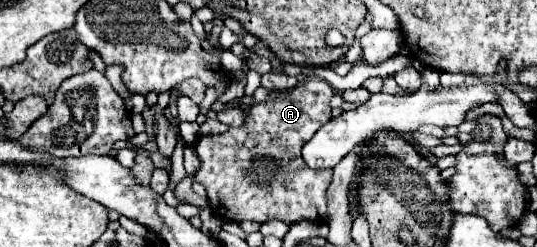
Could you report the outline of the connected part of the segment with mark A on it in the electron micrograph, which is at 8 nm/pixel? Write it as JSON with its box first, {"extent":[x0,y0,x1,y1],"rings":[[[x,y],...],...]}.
{"extent":[195,77,333,225],"rings":[[[311,77],[305,83],[289,91],[271,91],[267,101],[255,103],[241,127],[229,127],[225,133],[199,137],[195,143],[195,153],[201,161],[199,171],[195,173],[195,181],[207,189],[209,205],[213,207],[215,215],[227,221],[257,221],[267,223],[271,219],[279,219],[287,225],[297,221],[327,221],[327,187],[333,179],[333,169],[313,171],[305,165],[301,157],[301,147],[309,141],[313,131],[317,131],[325,121],[331,119],[331,99],[333,89],[323,79]]]}

